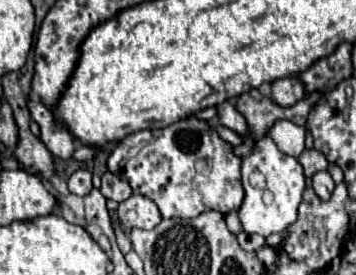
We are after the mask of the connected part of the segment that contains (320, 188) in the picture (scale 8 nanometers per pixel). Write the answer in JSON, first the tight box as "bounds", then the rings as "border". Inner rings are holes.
{"bounds":[312,172,334,202],"border":[[[318,172],[318,174],[314,174],[312,176],[312,188],[314,188],[314,192],[316,192],[316,196],[318,198],[322,198],[324,202],[330,198],[330,194],[334,192],[334,180],[332,180],[332,176],[328,174],[328,172]]]}

